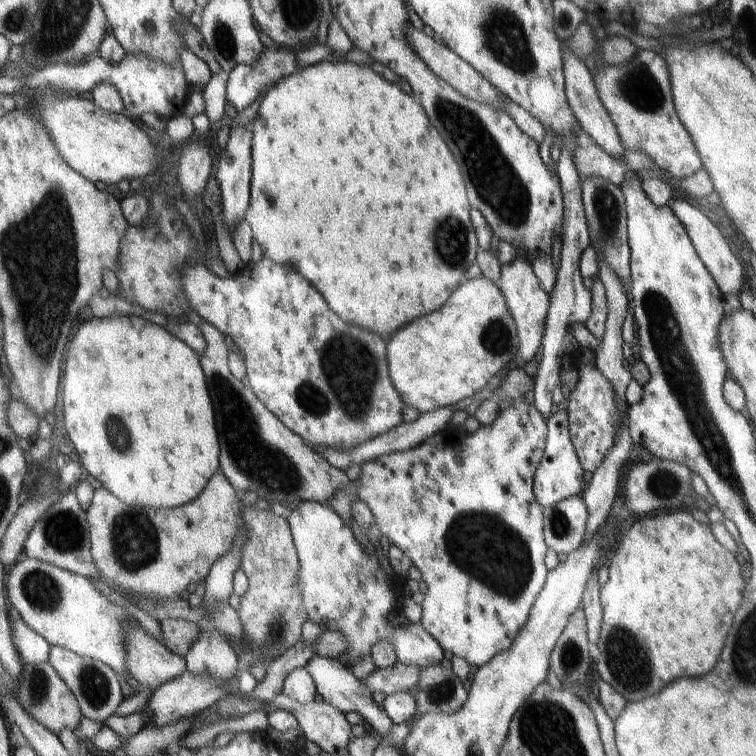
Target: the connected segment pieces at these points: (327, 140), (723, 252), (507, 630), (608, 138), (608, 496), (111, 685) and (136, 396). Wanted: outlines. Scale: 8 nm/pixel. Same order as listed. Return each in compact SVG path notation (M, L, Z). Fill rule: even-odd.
M324 60L314 66L298 69L284 77L274 88L270 87L258 108L258 114L253 118L251 199L245 216L252 228L253 240L258 242L264 257L278 264L294 266L308 282L312 282L312 286L318 288L318 292L342 320L378 334L392 334L400 326L412 322L410 318L422 318L442 308L456 287L467 280L464 268L476 263L479 248L474 226L470 222L470 202L466 198L460 168L442 136L434 132L424 108L414 98L414 95L408 96L397 84L384 80L381 74L376 74L368 66L358 66L346 60Z
M681 195L674 196L674 202L670 204L670 210L676 214L676 218L680 219L680 222L684 225L694 248L700 257L700 260L705 264L708 272L712 275L712 278L716 281L718 288L723 295L742 293L741 288L744 283L744 270L742 264L738 261L738 258L732 253L732 250L726 243L724 235L719 232L719 224L711 221L711 217L703 214L701 210L695 208L690 204L687 198Z
M523 397L522 399L516 399L513 405L505 410L500 410L492 425L482 425L476 432L468 434L462 427L457 429L450 427L430 436L418 446L378 456L370 462L362 463L359 478L354 482L357 488L356 498L363 501L370 509L373 515L373 523L381 536L386 537L390 544L401 550L411 564L418 568L422 580L426 583L427 591L421 604L422 619L419 623L430 636L434 636L434 640L438 641L445 652L449 651L453 655L460 656L460 658L466 660L473 670L488 664L494 656L512 646L516 636L526 626L526 622L530 618L530 610L534 606L539 592L542 592L544 582L546 582L548 569L544 558L548 545L544 538L543 508L534 496L535 472L542 460L546 444L546 419L536 410L535 404L528 404Z
M562 41L561 43L565 94L580 128L588 133L606 154L610 156L622 156L625 152L624 146L622 146L622 140L620 140L620 136L618 136L618 130L614 128L614 122L610 120L610 116L608 116L608 112L606 112L606 107L600 102L600 98L598 98L598 90L596 90L596 86L594 86L592 74L588 71L588 67L586 67L584 61L578 60L578 58L566 48L566 41Z
M620 424L616 426L614 446L606 452L602 464L592 473L588 488L581 492L586 508L588 508L588 524L586 525L585 540L588 540L609 516L610 509L616 500L620 470L629 456L632 446L629 426Z
M52 646L49 650L49 663L64 680L64 684L75 693L79 708L84 717L102 722L104 725L110 714L115 714L118 705L123 701L123 694L118 682L118 675L103 662L81 657L66 648Z
M140 316L94 317L81 324L67 344L62 406L64 424L82 467L122 502L170 509L196 500L219 466L214 408L200 358L165 327Z

